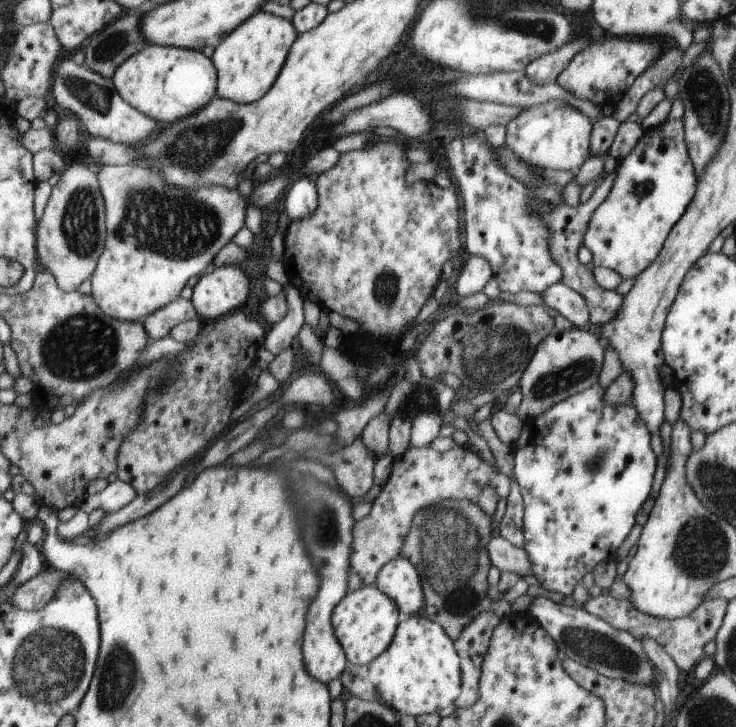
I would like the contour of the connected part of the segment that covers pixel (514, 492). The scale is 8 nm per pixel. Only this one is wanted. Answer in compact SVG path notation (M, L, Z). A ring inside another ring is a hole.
M516 479L510 480L510 494L506 498L506 512L504 512L504 517L497 526L499 527L500 535L508 539L514 546L523 547L525 545L523 536L523 498Z

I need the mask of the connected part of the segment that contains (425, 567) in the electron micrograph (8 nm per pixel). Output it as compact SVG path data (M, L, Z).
M440 500L434 506L428 506L424 510L420 510L414 518L412 518L412 526L410 532L406 536L406 542L400 550L402 558L409 558L414 563L420 580L422 580L422 590L424 590L424 608L426 608L426 616L437 622L444 628L446 634L454 641L460 636L460 632L470 625L472 620L480 614L480 612L494 612L500 619L504 615L512 612L511 604L504 599L494 602L488 596L488 574L492 568L490 556L488 554L488 544L492 540L492 530L495 525L492 518L487 515L475 501Z

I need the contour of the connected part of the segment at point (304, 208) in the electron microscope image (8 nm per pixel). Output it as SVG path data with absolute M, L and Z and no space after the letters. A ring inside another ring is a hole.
M297 176L285 193L283 213L290 218L290 222L312 216L318 208L316 183L308 177Z

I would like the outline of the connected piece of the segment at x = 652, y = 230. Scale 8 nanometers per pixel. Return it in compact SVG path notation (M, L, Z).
M666 120L660 126L647 131L644 138L622 158L616 166L616 178L610 194L594 210L583 245L591 252L595 267L606 267L622 274L622 278L635 279L644 272L658 256L674 225L682 218L696 192L697 176L692 159L686 148L684 123L680 120Z

